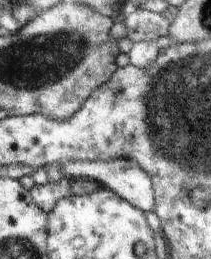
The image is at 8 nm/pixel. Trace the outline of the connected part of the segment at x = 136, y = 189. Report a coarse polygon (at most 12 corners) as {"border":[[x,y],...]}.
{"border":[[64,161],[62,175],[86,178],[140,211],[153,212],[153,182],[134,162]]}

